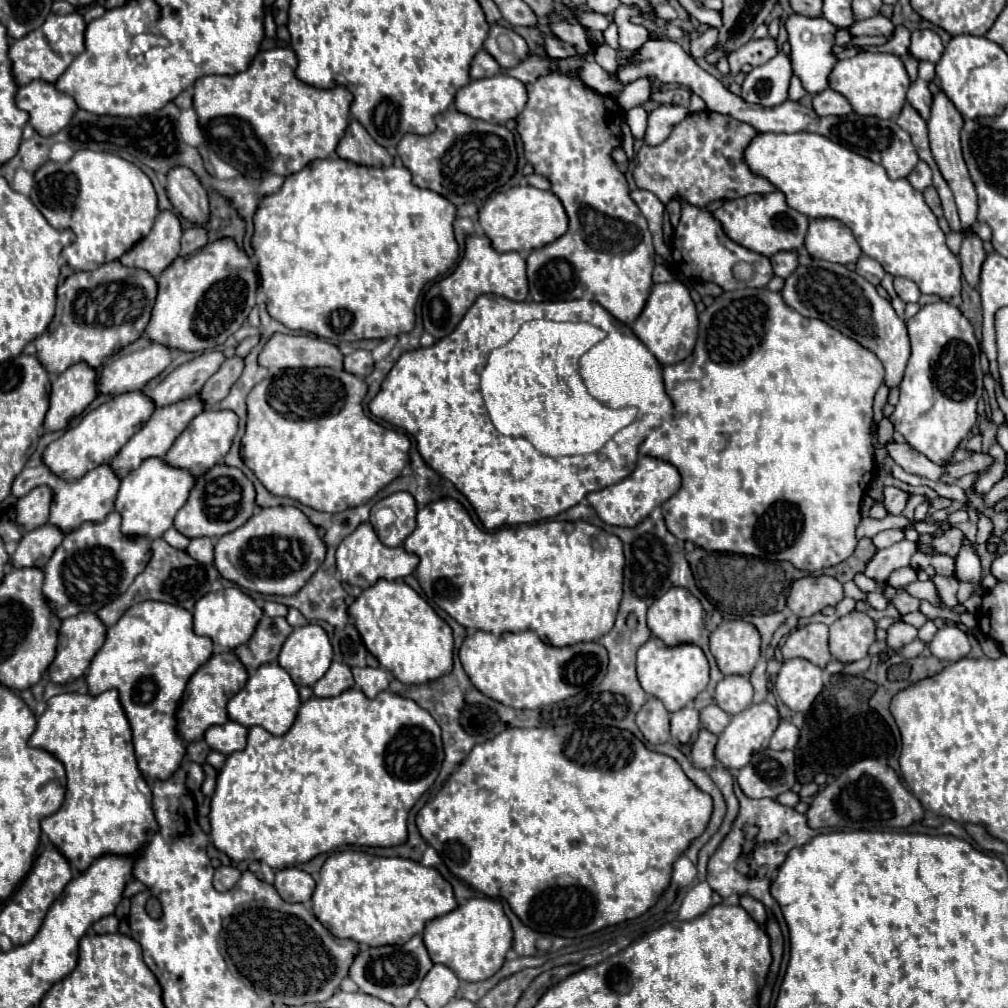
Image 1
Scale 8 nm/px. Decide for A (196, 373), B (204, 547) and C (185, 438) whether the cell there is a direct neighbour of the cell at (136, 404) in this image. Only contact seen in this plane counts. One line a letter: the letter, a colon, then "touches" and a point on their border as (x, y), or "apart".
A: touches (152, 399)
B: apart
C: apart

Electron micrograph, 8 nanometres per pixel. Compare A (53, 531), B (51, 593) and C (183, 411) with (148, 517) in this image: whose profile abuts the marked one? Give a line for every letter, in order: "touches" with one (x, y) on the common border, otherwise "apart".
A: apart
B: touches (129, 535)
C: touches (141, 462)

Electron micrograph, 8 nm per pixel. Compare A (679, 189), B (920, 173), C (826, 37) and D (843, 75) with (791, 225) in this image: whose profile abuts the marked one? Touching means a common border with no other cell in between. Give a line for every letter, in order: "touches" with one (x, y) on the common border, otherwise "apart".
A: touches (750, 193)
B: apart
C: apart
D: apart

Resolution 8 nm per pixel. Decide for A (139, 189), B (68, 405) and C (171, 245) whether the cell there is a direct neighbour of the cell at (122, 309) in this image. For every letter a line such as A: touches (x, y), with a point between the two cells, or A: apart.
A: touches (96, 267)
B: touches (76, 363)
C: touches (137, 267)

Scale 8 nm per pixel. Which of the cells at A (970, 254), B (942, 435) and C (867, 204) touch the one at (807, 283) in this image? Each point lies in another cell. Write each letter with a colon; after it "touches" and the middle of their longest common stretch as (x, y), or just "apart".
A: apart
B: touches (910, 351)
C: apart

